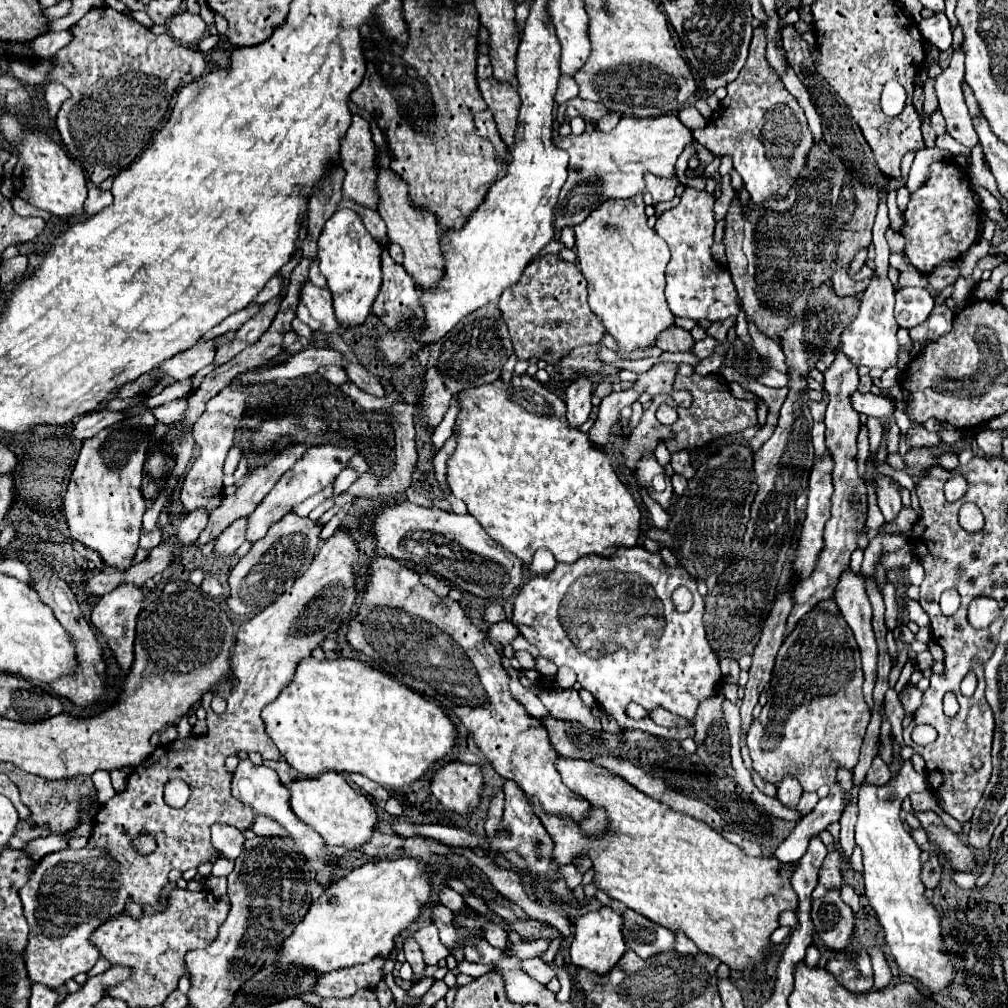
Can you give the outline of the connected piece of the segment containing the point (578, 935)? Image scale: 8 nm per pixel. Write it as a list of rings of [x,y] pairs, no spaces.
[[[603,906],[595,912],[587,912],[575,922],[575,934],[573,934],[569,956],[571,956],[571,962],[577,964],[579,968],[591,970],[595,974],[609,974],[611,968],[619,962],[619,958],[625,952],[627,952],[627,946],[621,934],[621,916],[609,906]]]

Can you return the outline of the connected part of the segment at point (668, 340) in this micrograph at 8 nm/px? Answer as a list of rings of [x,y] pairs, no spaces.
[[[669,328],[665,330],[659,338],[657,338],[657,346],[663,350],[663,352],[691,352],[695,340],[691,336],[691,332],[683,330],[683,328]]]

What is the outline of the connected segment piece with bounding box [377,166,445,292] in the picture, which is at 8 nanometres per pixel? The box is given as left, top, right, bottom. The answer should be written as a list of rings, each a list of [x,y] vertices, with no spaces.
[[[381,166],[377,168],[379,178],[377,178],[377,186],[379,186],[379,214],[387,224],[389,230],[389,240],[399,244],[403,248],[403,268],[405,272],[421,286],[421,290],[429,292],[445,274],[445,258],[439,246],[439,232],[437,232],[437,222],[433,218],[433,214],[427,212],[419,212],[413,210],[411,200],[407,198],[407,186],[401,178],[395,178],[393,172],[383,170]]]

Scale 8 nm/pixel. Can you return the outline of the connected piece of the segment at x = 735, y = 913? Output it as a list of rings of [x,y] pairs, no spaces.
[[[559,758],[559,760],[557,760],[557,770],[559,770],[563,782],[565,782],[573,792],[577,792],[577,794],[581,794],[583,798],[587,798],[593,808],[603,806],[603,808],[607,810],[607,814],[609,814],[609,818],[611,818],[609,832],[617,832],[617,834],[605,834],[603,838],[587,838],[587,836],[579,830],[579,824],[577,824],[577,822],[573,822],[573,820],[569,820],[569,818],[561,818],[561,816],[547,814],[547,812],[541,810],[541,806],[535,806],[535,804],[533,804],[535,814],[539,814],[539,818],[543,820],[547,832],[551,834],[551,838],[553,838],[553,842],[555,842],[555,850],[553,850],[555,862],[557,862],[557,864],[567,864],[567,862],[571,862],[571,860],[577,858],[577,856],[587,856],[587,858],[591,858],[591,860],[593,860],[593,868],[595,868],[595,878],[593,878],[593,880],[597,882],[597,886],[599,886],[601,890],[609,892],[615,900],[623,902],[627,908],[643,914],[645,918],[661,924],[661,926],[665,926],[665,928],[669,928],[669,930],[673,930],[673,932],[681,932],[681,930],[683,930],[685,936],[687,936],[689,940],[693,940],[693,942],[699,946],[701,952],[719,958],[719,960],[721,960],[723,964],[727,964],[731,970],[739,970],[739,972],[747,972],[747,970],[749,970],[749,972],[753,972],[753,976],[755,976],[757,982],[765,982],[765,980],[767,980],[767,976],[765,976],[765,962],[767,962],[767,958],[769,958],[769,950],[773,948],[771,934],[779,928],[779,916],[781,916],[781,912],[785,912],[785,910],[795,910],[797,904],[799,904],[799,900],[795,898],[795,890],[791,890],[791,874],[795,872],[795,866],[791,866],[791,870],[779,870],[779,862],[775,862],[773,858],[751,858],[751,856],[747,856],[737,844],[727,842],[715,828],[711,828],[711,826],[707,826],[705,822],[699,822],[699,820],[695,820],[695,818],[689,818],[689,816],[685,816],[685,814],[673,812],[669,806],[665,806],[665,804],[661,804],[661,802],[645,796],[643,792],[635,790],[635,786],[631,786],[627,780],[623,780],[623,778],[607,772],[607,768],[603,768],[603,766],[595,764],[595,762]]]

